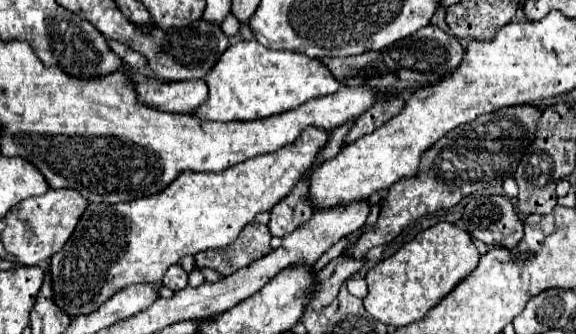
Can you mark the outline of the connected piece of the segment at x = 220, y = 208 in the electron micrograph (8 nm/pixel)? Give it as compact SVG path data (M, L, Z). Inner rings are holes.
M310 126L292 144L276 152L262 154L242 164L230 166L224 172L212 174L212 172L188 170L182 172L172 182L172 186L166 186L160 194L152 194L124 204L88 204L86 212L82 214L76 230L72 232L64 248L56 252L50 260L56 304L72 318L78 314L90 314L92 310L102 306L104 300L112 298L122 288L128 288L132 284L160 282L164 272L184 256L194 256L210 248L226 248L238 238L242 228L256 218L256 214L270 212L272 206L276 206L276 202L280 202L294 190L294 186L312 168L316 156L326 146L328 138L330 138L328 130Z

